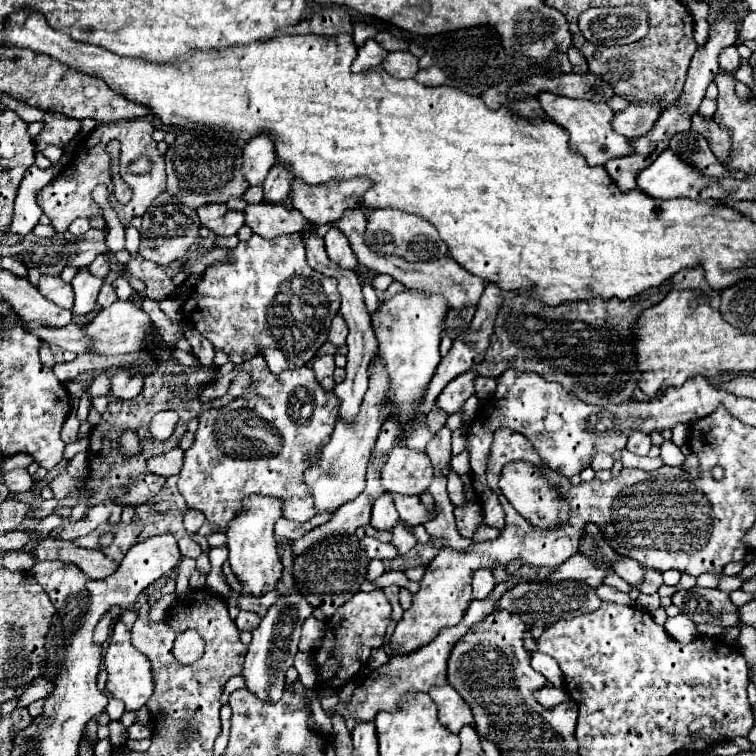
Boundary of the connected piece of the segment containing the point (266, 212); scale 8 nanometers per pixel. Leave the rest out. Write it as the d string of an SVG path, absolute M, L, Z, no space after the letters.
M248 204L246 206L246 226L250 226L254 230L254 234L270 240L276 238L280 234L294 234L294 232L302 232L308 228L308 222L300 216L298 210L286 210L280 204Z

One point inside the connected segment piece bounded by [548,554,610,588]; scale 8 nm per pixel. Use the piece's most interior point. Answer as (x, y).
(578, 567)

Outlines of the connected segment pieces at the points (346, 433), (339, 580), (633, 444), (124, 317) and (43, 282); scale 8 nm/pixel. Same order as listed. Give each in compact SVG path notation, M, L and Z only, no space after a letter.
M378 354L370 360L370 368L368 368L370 384L368 384L366 396L360 404L360 412L356 414L354 422L348 424L342 418L336 420L332 438L324 446L318 464L306 472L306 484L312 490L314 504L316 504L318 512L338 510L342 504L354 500L364 490L366 466L368 466L368 460L370 460L370 454L374 448L374 440L378 438L380 426L386 420L386 416L390 414L390 398L388 398L390 376L388 376L386 364L382 360L384 358Z
M356 534L328 536L318 544L310 546L300 556L294 556L292 576L306 602L312 606L312 616L318 620L330 620L346 600L360 592L360 584L366 580L368 562L370 558L360 548Z
M634 432L628 440L628 446L626 450L630 450L632 454L638 454L638 456L646 456L648 450L650 450L652 442L650 442L650 436L648 434L642 434L642 432Z
M116 300L112 306L100 310L98 316L90 324L86 324L82 330L90 338L92 350L96 354L102 354L102 356L126 354L126 352L138 352L142 348L144 338L152 330L152 320L148 318L148 314L144 310L140 310L136 306L136 302L132 302L132 300Z
M42 274L38 290L42 292L42 296L62 308L72 308L74 304L74 292L72 286L66 284L60 276L52 276L52 274Z

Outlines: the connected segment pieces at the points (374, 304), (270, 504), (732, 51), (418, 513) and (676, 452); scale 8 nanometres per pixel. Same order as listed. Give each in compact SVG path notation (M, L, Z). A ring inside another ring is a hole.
M370 284L364 286L364 304L366 304L366 310L368 310L370 314L374 314L374 312L378 310L378 306L380 306L378 296L376 296L374 288L370 288Z
M246 496L244 510L230 522L228 550L230 550L230 566L238 582L242 584L242 594L246 596L262 596L276 588L282 578L282 562L278 556L276 540L274 540L274 522L280 518L278 500L270 500L268 496Z
M736 46L724 48L724 50L720 52L718 62L720 62L720 70L722 70L722 72L734 72L734 70L740 66L740 56L738 56Z
M392 494L394 496L394 504L398 508L398 514L400 514L400 520L408 526L420 526L420 524L426 524L432 516L438 516L438 510L432 508L428 510L418 496L398 496L398 494Z
M666 440L664 444L662 444L662 460L664 460L664 464L668 464L668 466L678 466L678 468L682 468L684 466L684 454L680 452L680 448L672 442L672 440Z

